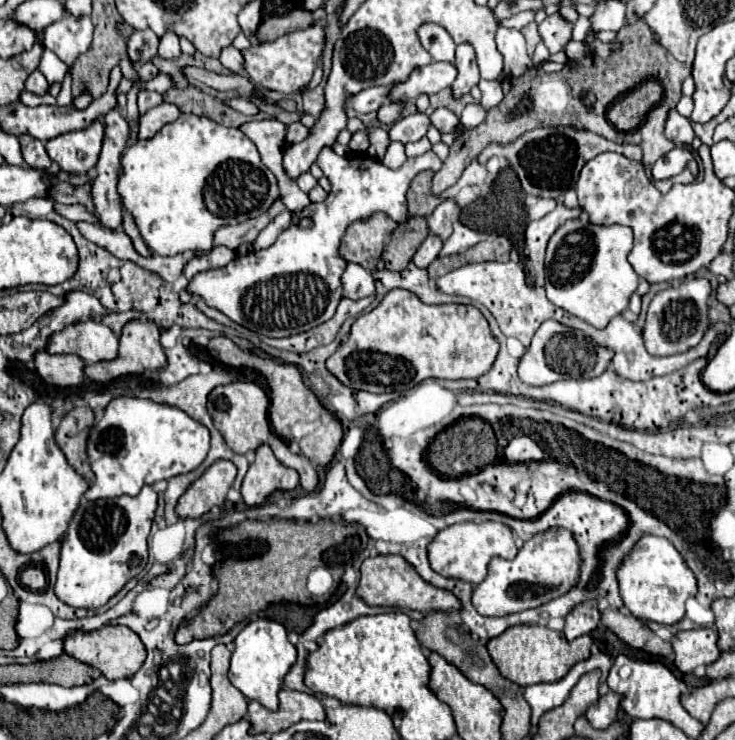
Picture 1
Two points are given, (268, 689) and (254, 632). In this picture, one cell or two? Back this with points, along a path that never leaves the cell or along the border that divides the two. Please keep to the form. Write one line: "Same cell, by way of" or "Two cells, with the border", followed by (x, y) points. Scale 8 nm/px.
Same cell, by way of (251, 661)

